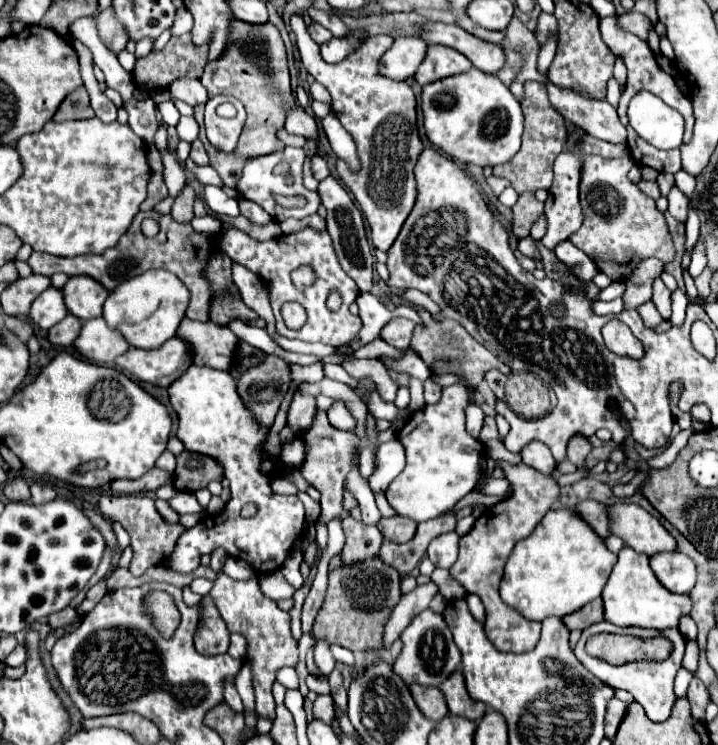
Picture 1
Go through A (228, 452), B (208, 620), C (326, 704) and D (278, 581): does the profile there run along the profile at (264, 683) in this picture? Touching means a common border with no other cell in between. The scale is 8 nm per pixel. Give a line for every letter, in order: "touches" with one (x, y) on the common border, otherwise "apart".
A: touches (222, 548)
B: touches (218, 612)
C: apart
D: touches (262, 591)

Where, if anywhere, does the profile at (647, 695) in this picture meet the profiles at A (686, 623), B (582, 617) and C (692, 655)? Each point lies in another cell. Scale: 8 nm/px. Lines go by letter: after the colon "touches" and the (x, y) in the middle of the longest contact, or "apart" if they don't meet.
A: touches (682, 635)
B: touches (591, 625)
C: touches (683, 653)

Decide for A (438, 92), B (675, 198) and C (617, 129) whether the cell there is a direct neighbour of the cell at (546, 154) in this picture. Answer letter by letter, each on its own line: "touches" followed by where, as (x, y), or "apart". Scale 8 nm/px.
A: touches (521, 137)
B: apart
C: touches (552, 104)

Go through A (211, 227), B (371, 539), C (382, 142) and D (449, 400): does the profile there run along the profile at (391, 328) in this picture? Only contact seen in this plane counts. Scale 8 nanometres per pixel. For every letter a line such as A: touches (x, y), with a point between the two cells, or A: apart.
A: apart
B: apart
C: apart
D: apart

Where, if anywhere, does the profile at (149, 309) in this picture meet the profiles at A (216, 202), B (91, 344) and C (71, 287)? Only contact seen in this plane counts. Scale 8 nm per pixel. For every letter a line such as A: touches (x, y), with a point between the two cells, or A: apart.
A: apart
B: touches (115, 329)
C: touches (103, 303)

